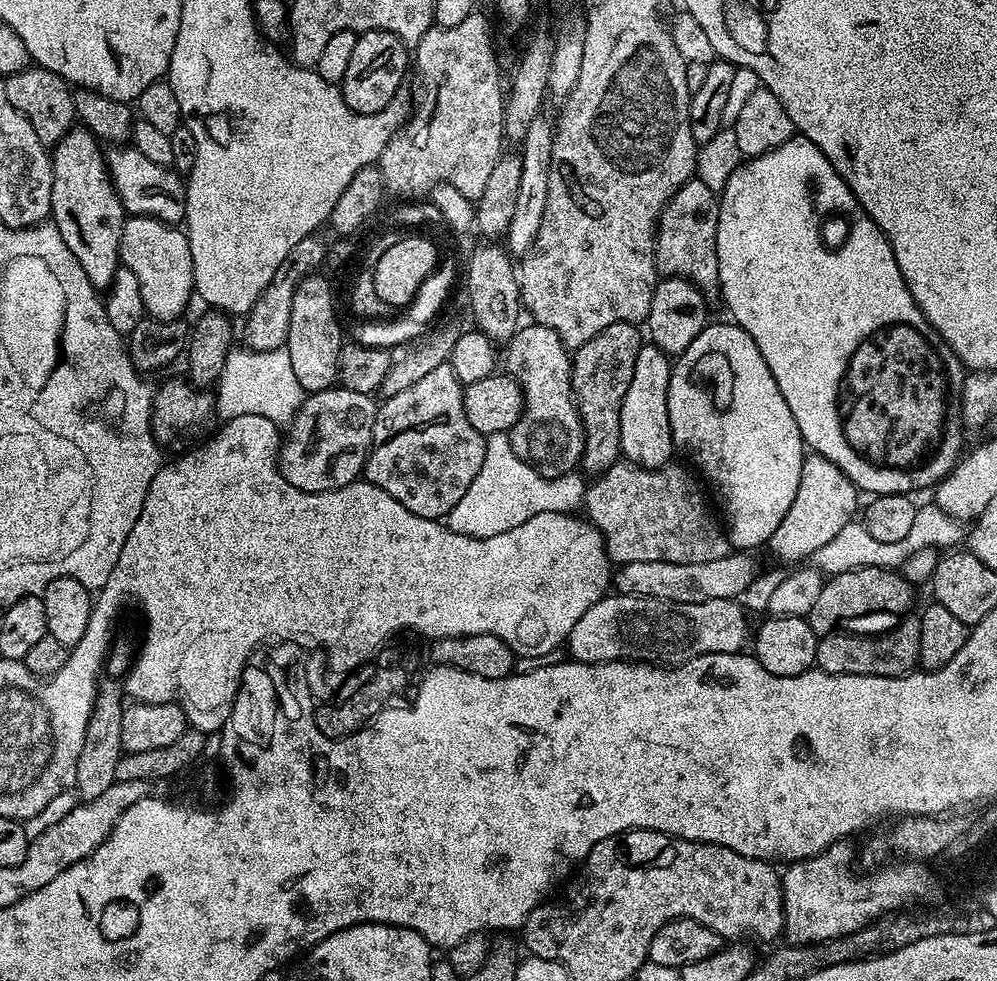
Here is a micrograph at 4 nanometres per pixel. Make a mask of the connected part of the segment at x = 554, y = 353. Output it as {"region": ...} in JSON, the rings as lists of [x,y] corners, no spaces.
{"region":[[[535,322],[525,323],[517,328],[511,340],[507,341],[502,352],[502,364],[506,367],[507,375],[519,384],[524,391],[524,409],[520,420],[508,433],[514,448],[514,454],[522,458],[533,468],[539,468],[544,476],[562,476],[573,471],[580,464],[580,456],[584,452],[584,428],[580,425],[580,416],[576,412],[576,401],[572,398],[572,362],[569,349],[546,326]]]}

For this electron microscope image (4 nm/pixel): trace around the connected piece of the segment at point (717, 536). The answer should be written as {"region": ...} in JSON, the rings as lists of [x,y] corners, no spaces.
{"region":[[[617,462],[595,477],[585,487],[582,508],[588,511],[587,519],[604,535],[608,559],[617,565],[630,562],[685,564],[714,562],[714,558],[729,555],[725,529],[718,520],[716,525],[704,497],[705,489],[693,476],[676,462],[669,462],[662,468],[641,468],[631,462]]]}

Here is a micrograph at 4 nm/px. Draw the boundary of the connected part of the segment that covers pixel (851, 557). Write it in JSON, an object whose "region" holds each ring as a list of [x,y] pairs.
{"region":[[[934,502],[921,503],[916,510],[916,530],[902,542],[878,542],[878,538],[870,535],[870,530],[862,522],[853,522],[842,526],[826,546],[814,550],[810,558],[811,567],[824,573],[825,577],[846,574],[846,570],[858,570],[859,568],[892,568],[903,565],[904,559],[914,554],[919,548],[931,548],[935,546],[940,550],[948,550],[965,539],[966,528],[961,521],[956,520],[950,514],[943,512]]]}

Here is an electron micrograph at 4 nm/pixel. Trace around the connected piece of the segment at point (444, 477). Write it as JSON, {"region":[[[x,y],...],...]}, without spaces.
{"region":[[[447,363],[383,402],[376,410],[372,449],[364,464],[363,479],[378,490],[386,490],[410,514],[443,521],[482,470],[485,437],[466,418],[464,385]]]}

